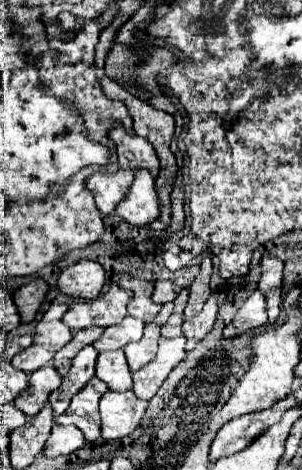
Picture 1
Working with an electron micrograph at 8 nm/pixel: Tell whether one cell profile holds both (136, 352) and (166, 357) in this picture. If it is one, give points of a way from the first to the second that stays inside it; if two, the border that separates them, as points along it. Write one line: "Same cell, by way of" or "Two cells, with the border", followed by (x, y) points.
Two cells, with the border (132, 372), (139, 371), (139, 369), (142, 369), (155, 358), (158, 351), (158, 342), (161, 337)

